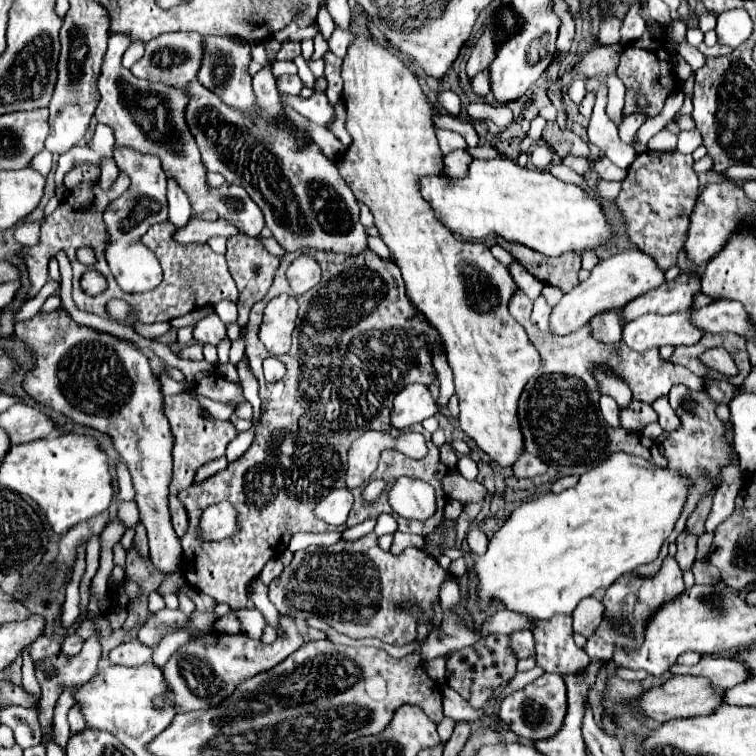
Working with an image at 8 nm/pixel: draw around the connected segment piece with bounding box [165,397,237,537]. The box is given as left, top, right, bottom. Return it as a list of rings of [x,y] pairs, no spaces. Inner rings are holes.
[[[165,397],[165,415],[171,423],[171,431],[175,435],[175,445],[173,445],[173,479],[171,479],[171,495],[169,495],[169,511],[171,511],[171,521],[177,537],[183,537],[189,527],[189,517],[187,509],[183,509],[183,503],[177,499],[179,489],[187,489],[193,485],[195,473],[201,465],[223,457],[225,447],[237,437],[235,425],[231,421],[209,421],[201,415],[201,405],[197,403],[195,397]]]

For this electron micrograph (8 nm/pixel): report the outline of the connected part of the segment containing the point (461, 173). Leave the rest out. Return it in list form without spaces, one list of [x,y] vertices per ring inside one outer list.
[[[451,151],[449,155],[443,157],[445,163],[445,173],[451,177],[465,177],[467,175],[467,165],[471,165],[473,157],[467,151]]]

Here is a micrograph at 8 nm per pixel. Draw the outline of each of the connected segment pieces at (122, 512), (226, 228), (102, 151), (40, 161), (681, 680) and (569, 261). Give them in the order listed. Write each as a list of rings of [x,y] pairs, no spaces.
[[[133,500],[119,503],[117,517],[123,521],[126,529],[135,528],[139,522],[139,511],[136,502]]]
[[[191,219],[183,229],[179,229],[175,233],[175,241],[179,241],[179,243],[205,243],[209,237],[215,237],[215,235],[231,237],[237,233],[239,231],[223,219],[217,219],[217,221]]]
[[[99,123],[89,143],[75,146],[69,153],[60,156],[55,173],[55,185],[61,187],[65,173],[71,171],[79,163],[93,163],[99,166],[101,159],[107,159],[113,155],[113,145],[115,145],[115,137],[113,137],[111,127]]]
[[[43,149],[39,155],[35,155],[35,159],[31,161],[31,167],[35,171],[39,171],[43,177],[47,177],[51,171],[51,153],[47,153],[47,149]]]
[[[677,675],[669,679],[665,685],[655,687],[639,697],[639,709],[649,719],[657,723],[667,723],[671,719],[687,719],[687,717],[699,717],[713,713],[717,707],[723,705],[723,693],[717,689],[711,689],[711,683],[705,677],[691,677],[691,675]]]
[[[497,237],[497,243],[503,249],[507,249],[533,277],[537,277],[545,285],[553,285],[561,289],[563,293],[567,293],[579,283],[577,273],[581,269],[581,255],[577,253],[569,253],[561,257],[547,257],[547,255],[535,253],[533,249],[527,249],[525,245],[503,241],[503,237]]]

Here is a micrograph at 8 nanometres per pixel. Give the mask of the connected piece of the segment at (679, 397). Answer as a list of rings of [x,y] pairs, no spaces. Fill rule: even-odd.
[[[675,385],[671,389],[671,393],[669,393],[669,403],[677,413],[677,417],[681,421],[681,427],[677,427],[675,431],[665,433],[667,437],[663,437],[663,441],[661,441],[661,451],[669,459],[669,467],[671,469],[679,469],[681,473],[685,473],[691,479],[691,495],[687,499],[687,505],[683,509],[681,519],[677,521],[671,535],[663,543],[659,556],[655,561],[645,565],[645,567],[639,567],[635,571],[637,577],[655,577],[659,573],[664,559],[668,556],[669,544],[675,542],[677,535],[680,535],[684,530],[687,517],[693,512],[695,505],[703,497],[707,497],[711,491],[715,491],[719,487],[721,467],[727,467],[727,465],[733,463],[731,445],[727,441],[729,427],[727,427],[727,423],[717,419],[717,415],[715,415],[717,403],[709,397],[709,393],[705,389],[703,391],[689,391],[683,385]]]

